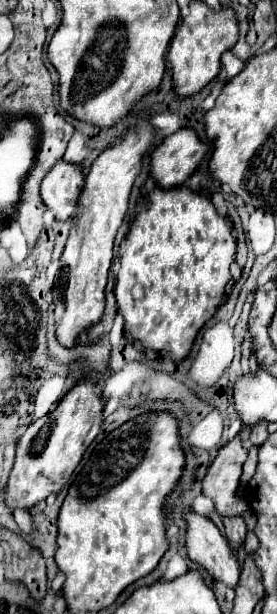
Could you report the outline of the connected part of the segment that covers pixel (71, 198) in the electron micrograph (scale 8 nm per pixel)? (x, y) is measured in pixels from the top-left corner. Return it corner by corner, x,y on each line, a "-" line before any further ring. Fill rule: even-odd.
61,159
45,175
41,183
41,197
45,205
55,213
55,217
65,221
73,217
83,185
85,185
83,169
77,169
77,165
69,165
69,161

